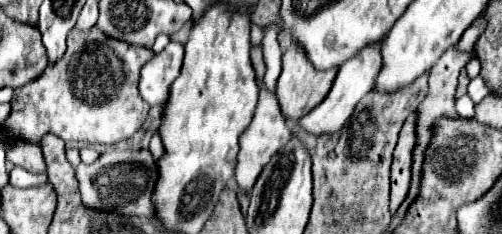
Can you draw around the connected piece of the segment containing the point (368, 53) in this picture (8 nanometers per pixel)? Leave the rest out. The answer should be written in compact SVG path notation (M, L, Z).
M382 39L378 43L372 43L370 47L364 47L358 55L354 55L354 59L348 59L340 69L338 75L334 79L334 85L330 89L330 93L326 95L326 99L314 107L314 111L310 111L306 117L302 117L300 125L314 133L314 135L322 135L322 133L336 133L342 129L342 125L346 123L346 119L352 115L356 103L374 89L374 79L378 77L378 71L382 69Z

